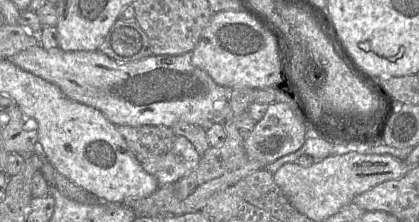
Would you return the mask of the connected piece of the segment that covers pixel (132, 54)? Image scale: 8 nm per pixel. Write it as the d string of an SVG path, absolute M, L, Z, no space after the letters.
M118 19L97 50L117 62L141 60L151 55L148 37L134 19Z

